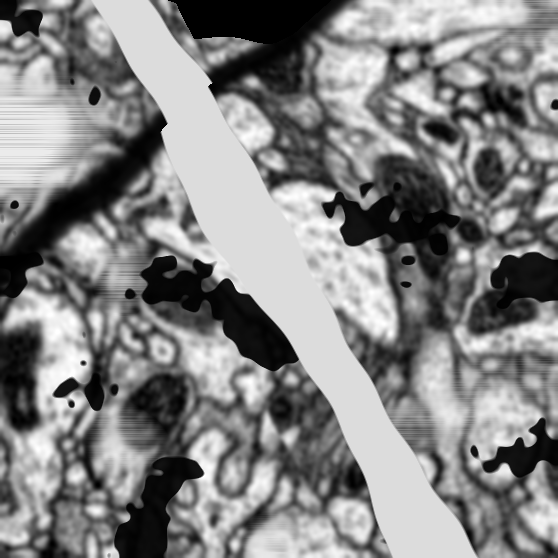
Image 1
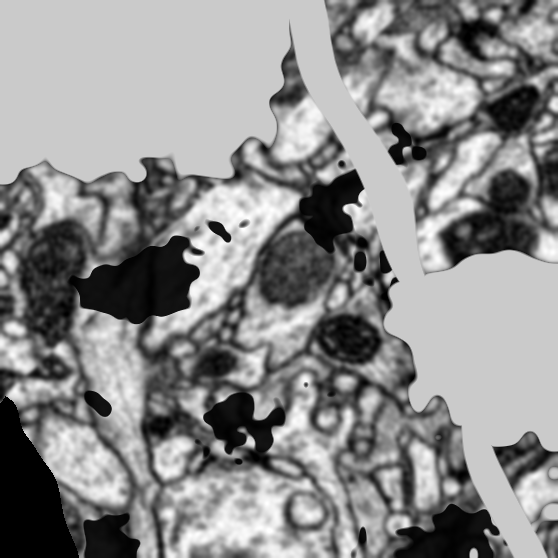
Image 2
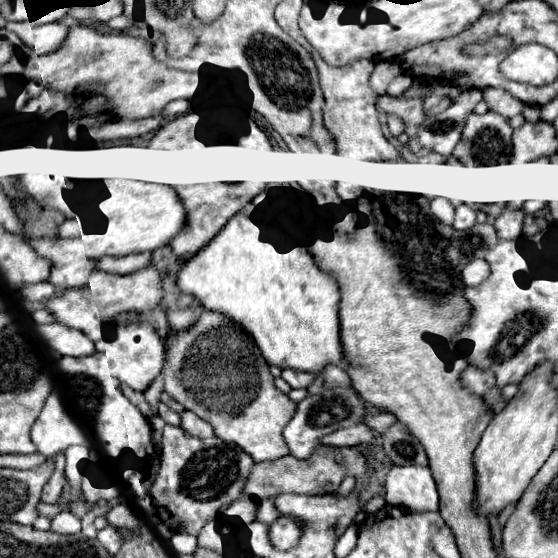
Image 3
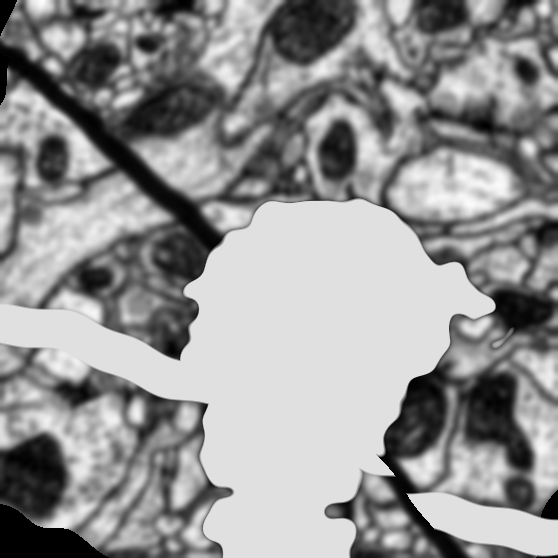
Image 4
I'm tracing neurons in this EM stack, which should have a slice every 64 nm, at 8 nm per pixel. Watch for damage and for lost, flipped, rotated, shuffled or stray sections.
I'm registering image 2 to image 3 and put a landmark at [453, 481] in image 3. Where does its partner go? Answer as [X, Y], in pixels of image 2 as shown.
[135, 461]

